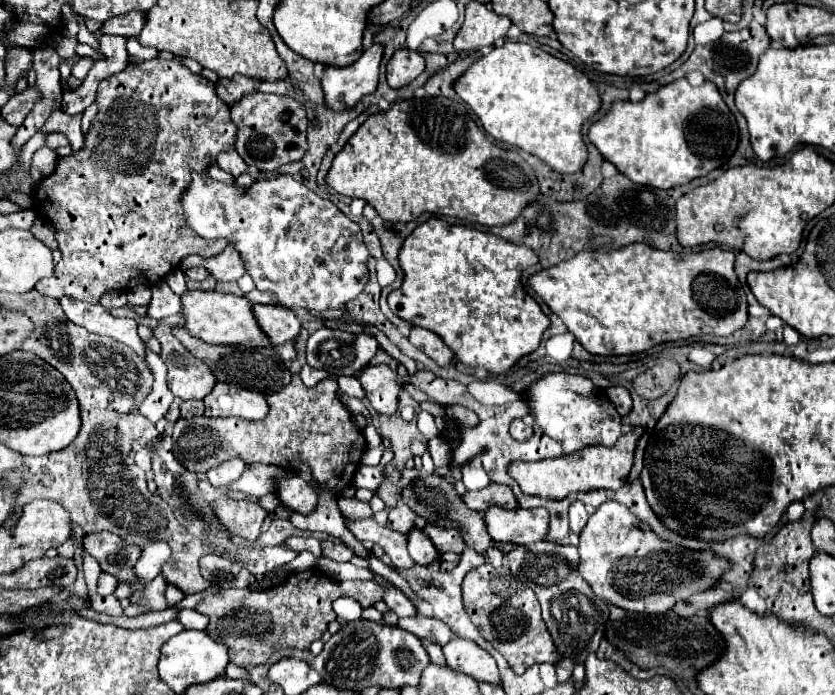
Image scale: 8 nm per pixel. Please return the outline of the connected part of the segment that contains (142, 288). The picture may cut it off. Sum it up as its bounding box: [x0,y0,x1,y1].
[127,285,151,305]

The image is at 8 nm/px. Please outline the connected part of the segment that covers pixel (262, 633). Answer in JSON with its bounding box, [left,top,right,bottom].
[195,571,381,667]

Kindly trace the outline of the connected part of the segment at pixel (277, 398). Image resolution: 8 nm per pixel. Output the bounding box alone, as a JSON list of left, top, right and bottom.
[173,375,367,515]

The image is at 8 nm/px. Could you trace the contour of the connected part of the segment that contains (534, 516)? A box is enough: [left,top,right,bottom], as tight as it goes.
[485,507,549,545]

